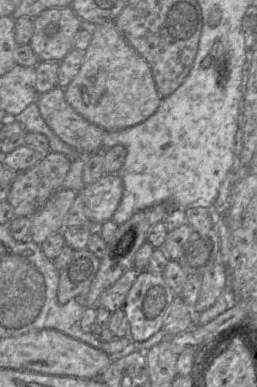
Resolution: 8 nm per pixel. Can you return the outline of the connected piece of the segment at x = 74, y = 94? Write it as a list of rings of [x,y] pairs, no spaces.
[[[114,20],[93,27],[80,70],[64,92],[66,101],[78,114],[108,132],[145,121],[162,100],[151,67],[126,41]]]

